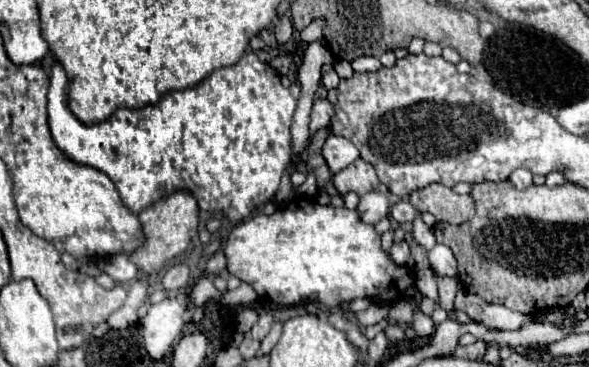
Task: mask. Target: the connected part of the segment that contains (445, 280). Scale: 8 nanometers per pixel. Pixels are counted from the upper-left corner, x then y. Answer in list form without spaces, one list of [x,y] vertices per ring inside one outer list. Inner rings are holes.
[[[438,277],[438,291],[440,291],[440,307],[448,313],[454,311],[454,297],[460,291],[458,277]]]

